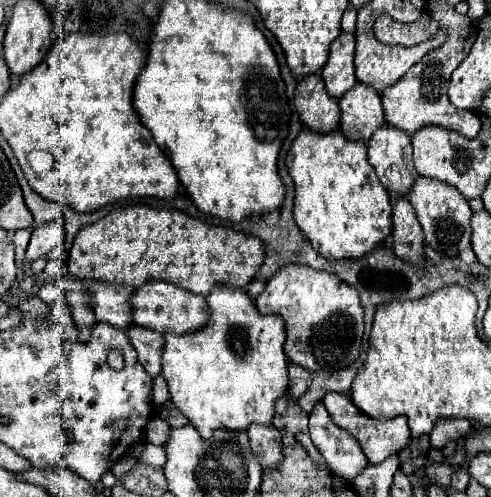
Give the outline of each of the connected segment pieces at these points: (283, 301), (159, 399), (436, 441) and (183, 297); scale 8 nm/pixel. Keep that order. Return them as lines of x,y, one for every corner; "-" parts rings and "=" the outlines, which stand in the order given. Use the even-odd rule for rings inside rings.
302,264
282,266
256,298
260,314
278,314
286,324
284,354
310,372
332,372
352,364
362,346
364,320
356,288
336,274
-
356,346
356,348
354,348
=
156,376
154,382
152,382
152,400
154,400
158,406
162,406
162,404
168,400
168,388
166,388
162,376
=
442,418
436,420
432,432
430,432
430,444
434,448
442,448
446,446
450,440
458,440
464,438
470,432
472,424
466,418
=
148,280
140,288
136,288
130,296
132,304
132,320
138,326
156,330
156,332
194,332
196,328
204,326
204,320
208,320
206,300
200,294
188,292
184,288
178,288
164,280

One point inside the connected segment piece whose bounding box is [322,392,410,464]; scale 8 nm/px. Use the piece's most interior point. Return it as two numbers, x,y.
379,438

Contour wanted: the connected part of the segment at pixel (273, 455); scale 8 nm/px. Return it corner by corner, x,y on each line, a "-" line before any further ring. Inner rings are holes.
252,424
246,432
262,468
274,468
282,460
280,430
272,424

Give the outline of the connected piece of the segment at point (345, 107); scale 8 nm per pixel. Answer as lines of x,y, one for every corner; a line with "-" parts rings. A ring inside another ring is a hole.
358,82
338,100
342,118
340,132
348,140
368,140
376,128
384,124
380,94
370,86

